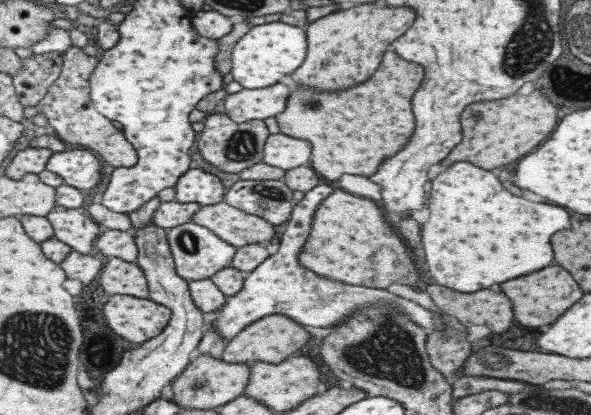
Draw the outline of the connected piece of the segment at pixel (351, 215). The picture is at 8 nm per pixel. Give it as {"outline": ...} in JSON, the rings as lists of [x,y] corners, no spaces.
{"outline":[[[333,189],[318,203],[310,232],[298,252],[298,265],[343,284],[386,289],[392,283],[415,285],[416,267],[402,241],[392,233],[380,206],[368,198]]]}

